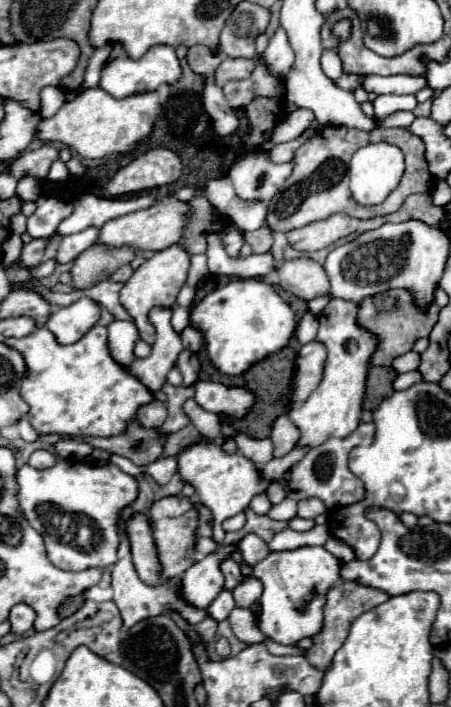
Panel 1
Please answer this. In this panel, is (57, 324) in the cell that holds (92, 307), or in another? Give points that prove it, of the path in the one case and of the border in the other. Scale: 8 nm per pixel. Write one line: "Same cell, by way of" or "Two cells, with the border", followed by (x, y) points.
Same cell, by way of (73, 314)

